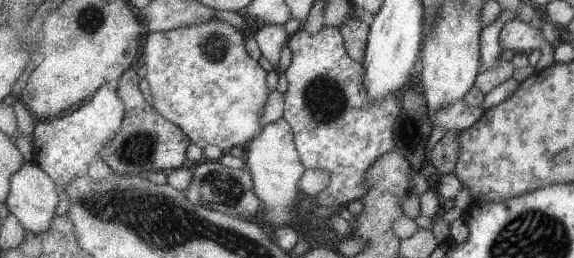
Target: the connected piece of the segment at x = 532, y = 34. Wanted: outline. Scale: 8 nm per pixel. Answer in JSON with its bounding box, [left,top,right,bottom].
[499,18,546,53]

